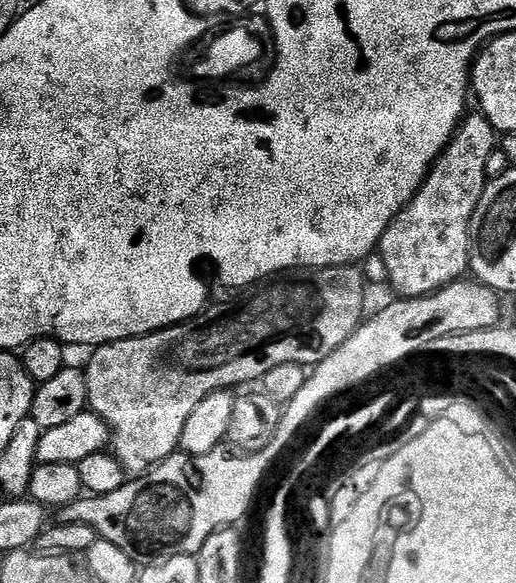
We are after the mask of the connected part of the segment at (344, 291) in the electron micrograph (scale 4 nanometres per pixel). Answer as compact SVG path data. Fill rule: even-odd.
M336 265L326 269L299 269L296 271L286 271L272 279L259 281L255 285L250 285L238 292L230 301L214 300L212 304L201 310L196 317L189 321L181 321L177 325L168 325L165 329L157 329L153 333L148 333L142 337L132 337L122 341L112 341L109 345L103 345L92 350L93 358L85 369L87 379L87 395L89 396L88 408L94 413L98 413L107 423L111 438L111 453L125 469L126 474L140 475L146 473L148 469L154 469L160 461L166 461L172 453L178 452L183 426L187 423L187 418L191 416L191 411L220 389L230 391L236 390L236 385L249 385L252 381L260 382L267 375L267 371L272 371L275 367L283 367L283 363L295 363L306 367L314 367L321 360L327 359L337 348L347 343L351 334L360 328L363 318L366 316L364 309L364 291L367 286L367 278L360 273L357 265Z

